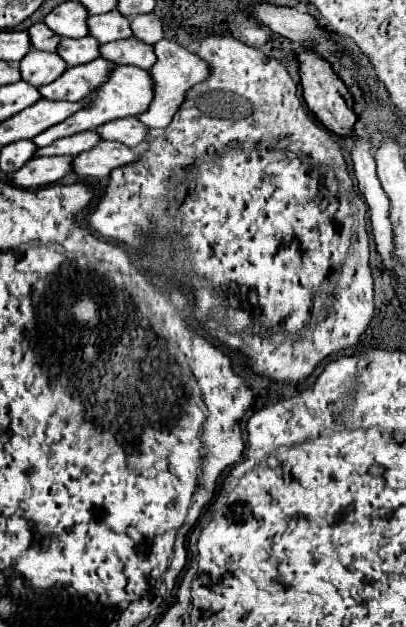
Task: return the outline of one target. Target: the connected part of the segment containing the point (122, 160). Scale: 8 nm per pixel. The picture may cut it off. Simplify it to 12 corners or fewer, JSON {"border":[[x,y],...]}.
{"border":[[100,140],[72,160],[80,176],[108,178],[138,156],[120,142]]}

